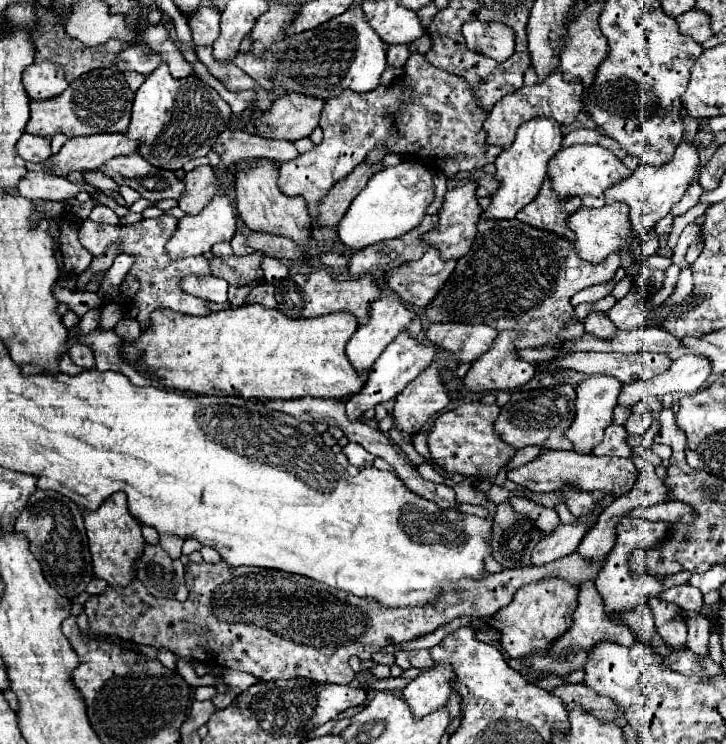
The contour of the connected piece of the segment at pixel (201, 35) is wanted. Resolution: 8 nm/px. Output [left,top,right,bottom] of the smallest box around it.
[188,5,220,45]

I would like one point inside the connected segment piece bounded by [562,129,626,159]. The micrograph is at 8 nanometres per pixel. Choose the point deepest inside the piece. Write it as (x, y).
(592, 136)

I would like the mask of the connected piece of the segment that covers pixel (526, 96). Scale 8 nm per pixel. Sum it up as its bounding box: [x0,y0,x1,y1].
[484,69,584,147]

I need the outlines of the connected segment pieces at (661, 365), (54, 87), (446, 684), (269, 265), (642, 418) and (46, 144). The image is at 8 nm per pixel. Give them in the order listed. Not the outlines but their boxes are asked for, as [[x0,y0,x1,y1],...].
[[548,353,672,385],[22,61,66,99],[402,663,452,717],[264,259,288,283],[624,413,652,435],[16,133,50,163]]

